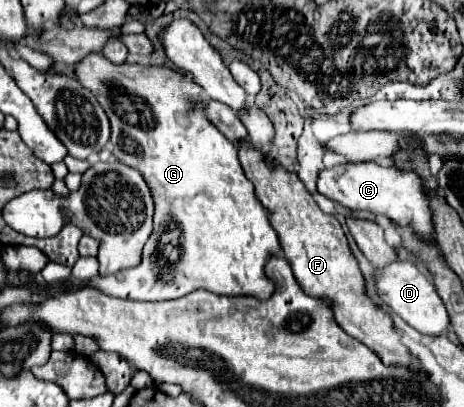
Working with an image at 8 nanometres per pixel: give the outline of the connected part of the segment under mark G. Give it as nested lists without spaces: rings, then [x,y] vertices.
[[[87,53],[79,63],[77,67],[73,67],[73,77],[83,85],[87,87],[95,97],[97,101],[103,105],[109,121],[111,121],[111,145],[113,145],[113,155],[123,161],[125,165],[141,171],[141,175],[145,177],[147,185],[151,187],[151,193],[153,193],[153,199],[155,199],[155,205],[157,205],[157,211],[155,211],[155,217],[153,217],[153,233],[143,249],[143,255],[141,255],[141,263],[137,267],[129,267],[129,269],[121,269],[113,275],[97,275],[89,281],[79,281],[79,279],[71,279],[69,281],[69,289],[81,289],[81,287],[95,287],[99,289],[101,293],[105,295],[113,295],[113,297],[125,297],[125,299],[135,299],[135,301],[169,301],[169,299],[179,299],[195,289],[209,289],[213,293],[221,293],[221,295],[241,295],[241,293],[249,293],[249,295],[255,295],[259,299],[265,299],[273,293],[273,283],[267,279],[263,267],[265,267],[265,261],[267,257],[271,255],[277,255],[281,253],[281,247],[279,247],[279,239],[277,239],[277,233],[273,231],[273,227],[269,225],[269,219],[267,219],[267,213],[263,209],[263,205],[259,203],[259,199],[255,197],[253,193],[253,183],[245,177],[245,171],[239,163],[239,157],[237,157],[237,149],[231,141],[227,141],[217,129],[215,125],[209,121],[207,113],[205,113],[205,97],[203,97],[203,89],[201,85],[197,85],[193,79],[189,79],[185,73],[181,71],[175,71],[175,69],[167,69],[167,67],[145,67],[145,65],[139,65],[139,63],[121,63],[121,65],[113,65],[111,61],[105,59],[103,53]]]

